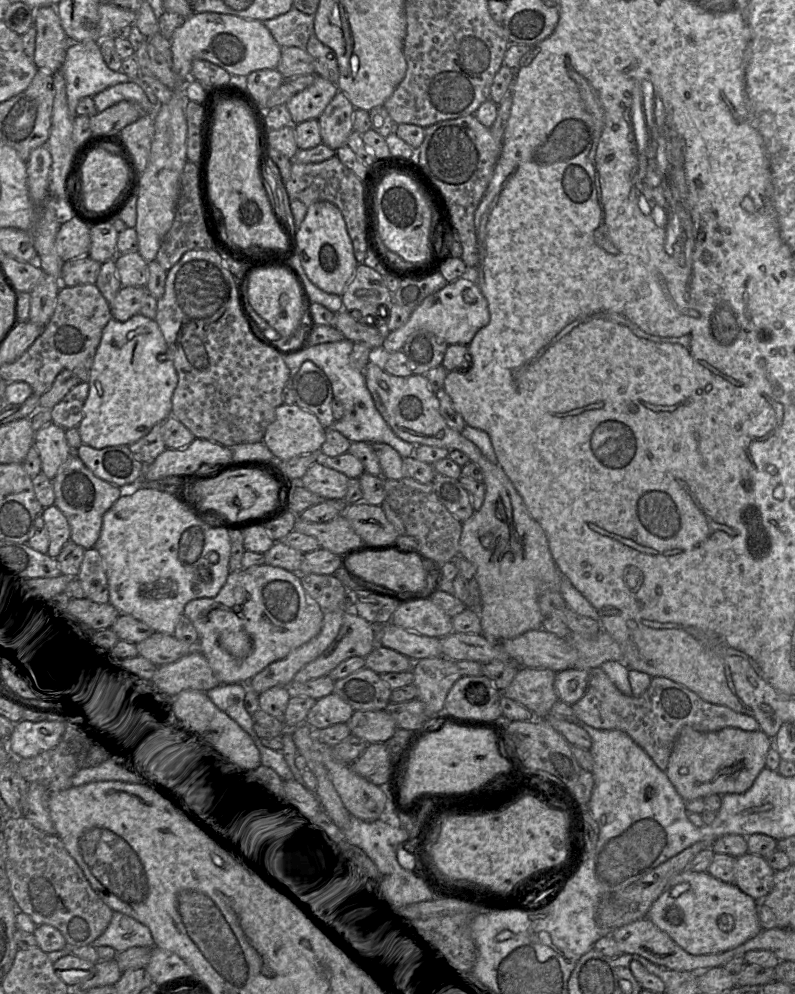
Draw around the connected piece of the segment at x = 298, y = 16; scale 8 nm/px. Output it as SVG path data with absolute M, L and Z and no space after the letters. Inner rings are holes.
M294 6L285 14L261 22L281 48L298 47L306 50L309 38L315 34L314 15L302 13Z

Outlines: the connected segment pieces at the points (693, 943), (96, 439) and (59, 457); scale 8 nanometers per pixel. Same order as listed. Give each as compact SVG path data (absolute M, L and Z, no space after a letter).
M685 869L672 877L652 903L646 918L692 955L717 954L736 948L762 930L757 901L735 884L722 882L707 871Z
M140 313L125 322L111 318L103 329L88 383L89 394L83 406L83 418L77 428L82 443L95 449L129 446L148 434L158 422L173 415L172 396L178 383L178 375L157 322Z
M54 423L35 433L34 446L41 458L42 473L50 480L55 478L60 467L74 453L67 442L65 429Z

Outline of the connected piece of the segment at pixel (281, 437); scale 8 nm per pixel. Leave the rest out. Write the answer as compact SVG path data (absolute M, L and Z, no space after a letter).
M298 405L277 407L273 422L267 427L263 442L276 461L286 461L311 453L319 453L326 439L317 417Z

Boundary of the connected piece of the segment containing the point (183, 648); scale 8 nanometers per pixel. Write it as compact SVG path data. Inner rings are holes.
M155 632L135 645L137 658L154 667L173 663L182 657L199 652L199 644L188 644L173 635Z

